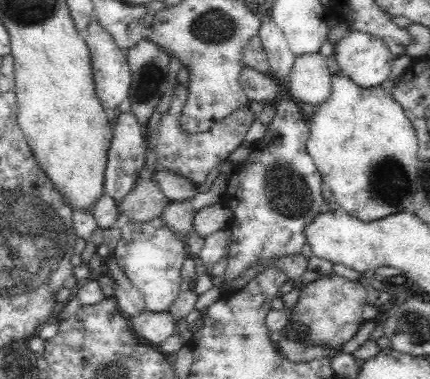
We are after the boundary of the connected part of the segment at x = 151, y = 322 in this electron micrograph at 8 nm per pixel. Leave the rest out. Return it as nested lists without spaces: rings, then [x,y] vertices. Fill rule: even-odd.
[[[143,310],[129,319],[134,333],[146,344],[159,347],[167,337],[176,331],[175,320],[169,312]]]

